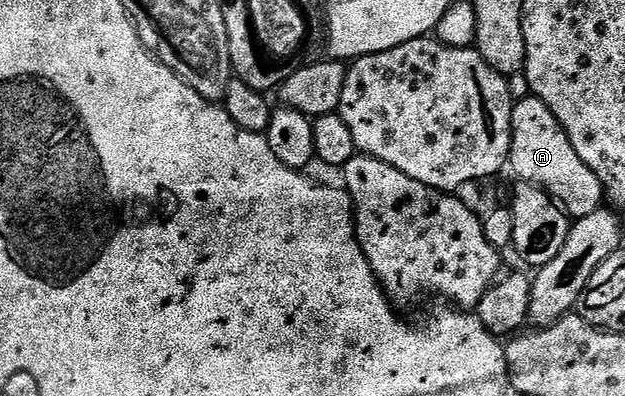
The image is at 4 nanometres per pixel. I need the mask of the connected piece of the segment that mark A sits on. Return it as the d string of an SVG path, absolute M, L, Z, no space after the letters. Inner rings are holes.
M531 94L525 100L515 101L512 106L510 168L528 183L525 185L543 190L553 201L561 204L572 215L573 221L586 218L586 214L594 214L605 203L604 185L594 170L578 158L578 150L574 150L558 118L554 118L550 109Z

